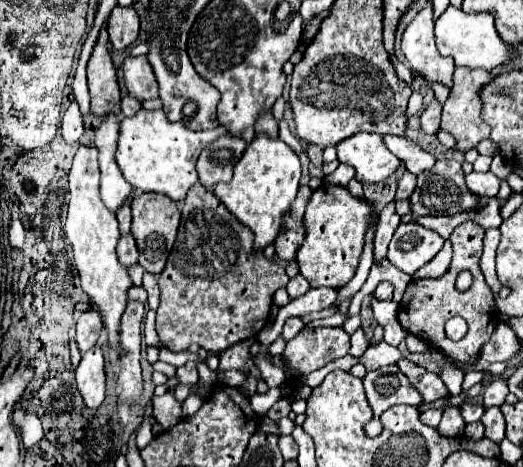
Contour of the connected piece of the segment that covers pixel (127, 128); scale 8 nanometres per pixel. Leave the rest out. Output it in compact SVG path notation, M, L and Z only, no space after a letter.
M140 108L134 116L124 118L120 122L116 162L124 178L136 190L160 192L160 194L170 196L174 202L182 202L186 198L186 192L198 182L196 158L200 156L200 150L204 150L208 142L214 142L216 138L224 134L228 134L224 126L194 132L186 128L182 122L170 122L164 110Z

